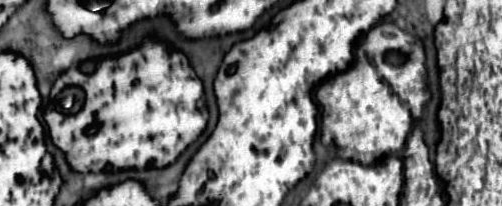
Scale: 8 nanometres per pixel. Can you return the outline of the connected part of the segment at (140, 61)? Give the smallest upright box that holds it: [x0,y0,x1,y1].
[44,39,208,173]

